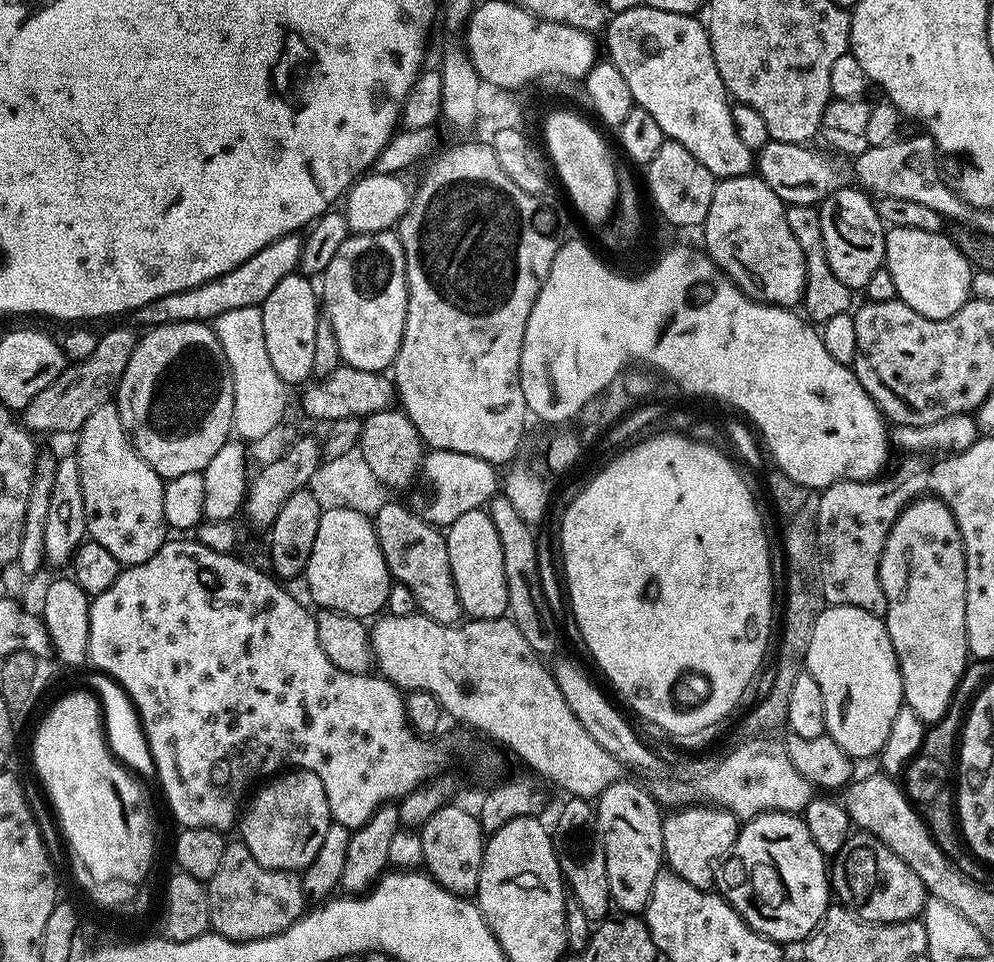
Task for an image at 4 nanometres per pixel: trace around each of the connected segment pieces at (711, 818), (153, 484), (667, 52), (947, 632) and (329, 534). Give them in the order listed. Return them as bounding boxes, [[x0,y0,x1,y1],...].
[[662,806,742,890],[74,403,170,566],[606,8,753,181],[880,494,970,726],[302,508,394,618]]

